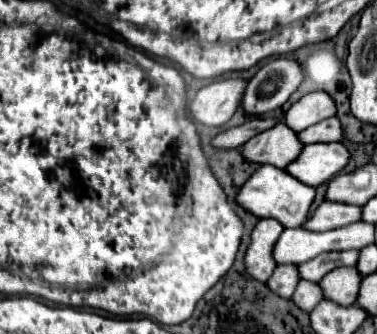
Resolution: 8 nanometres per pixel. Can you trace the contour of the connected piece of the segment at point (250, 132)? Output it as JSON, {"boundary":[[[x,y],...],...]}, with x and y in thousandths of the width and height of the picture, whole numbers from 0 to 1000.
{"boundary":[[[676,353],[676,359],[660,359],[629,383],[607,383],[597,395],[581,395],[565,419],[560,419],[560,437],[565,443],[602,443],[602,449],[618,449],[618,443],[639,443],[660,413],[671,413],[676,401],[729,377],[735,359],[703,359],[703,353]]]}

